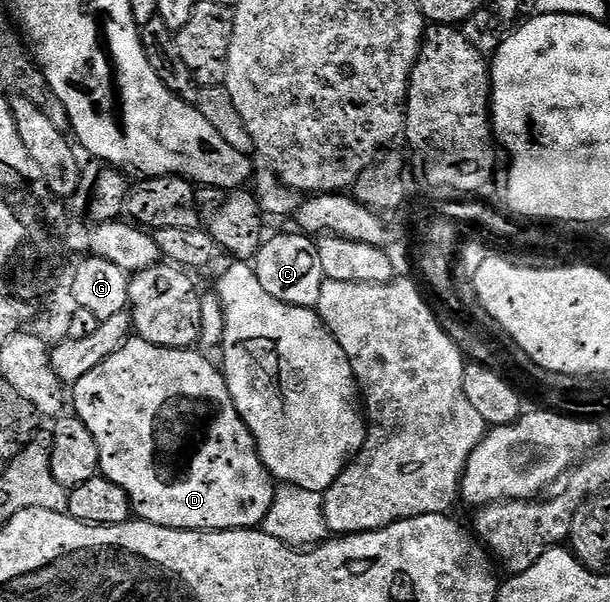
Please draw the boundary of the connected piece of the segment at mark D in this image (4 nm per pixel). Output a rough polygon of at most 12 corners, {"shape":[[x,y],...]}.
{"shape":[[127,338],[73,384],[141,522],[244,531],[275,480],[197,350]]}

